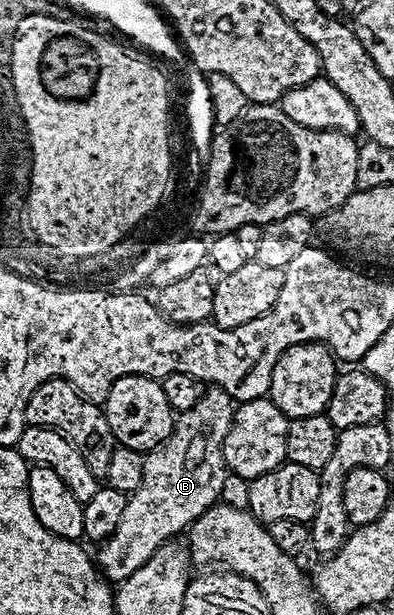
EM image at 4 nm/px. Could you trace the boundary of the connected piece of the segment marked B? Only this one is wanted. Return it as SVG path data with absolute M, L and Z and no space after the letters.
M210 385L192 405L192 409L181 412L174 420L172 433L164 440L159 447L152 451L145 452L144 477L140 481L140 489L129 492L124 514L120 517L120 525L107 537L101 540L102 547L96 554L96 563L101 574L111 584L117 585L126 579L140 565L160 549L160 545L171 542L180 531L185 532L191 523L195 523L209 507L215 506L221 500L221 490L224 486L224 479L228 474L226 462L224 461L224 437L228 437L228 429L234 420L235 402L224 389Z

